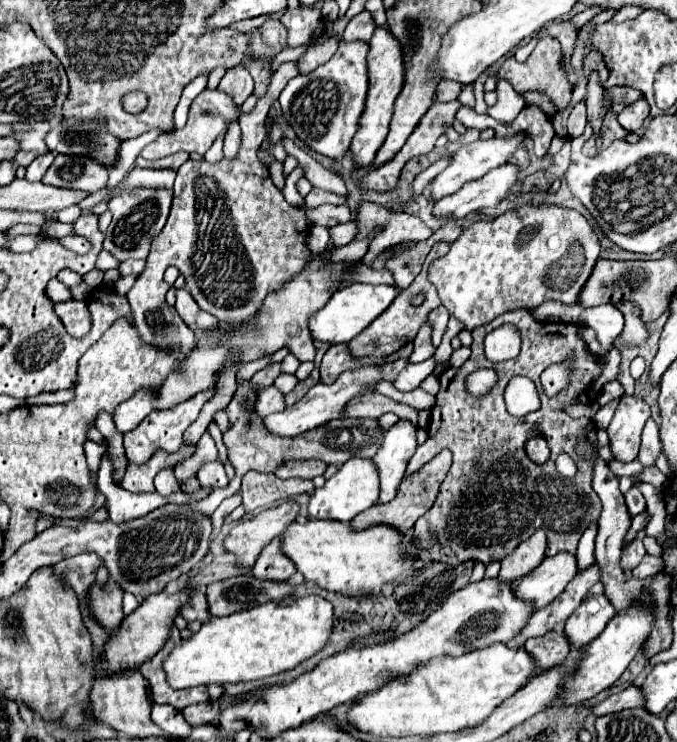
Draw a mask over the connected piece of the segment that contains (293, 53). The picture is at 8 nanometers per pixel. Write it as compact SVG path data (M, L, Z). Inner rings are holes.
M287 47L285 51L281 51L281 55L277 55L277 59L271 63L271 73L277 71L277 67L279 67L281 63L285 63L285 61L297 61L297 59L305 53L305 49L307 49L307 47L297 47L297 49Z

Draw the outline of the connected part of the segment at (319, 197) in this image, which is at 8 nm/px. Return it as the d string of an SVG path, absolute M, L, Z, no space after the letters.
M317 187L311 189L311 193L307 195L307 205L305 207L317 207L321 203L339 203L339 205L343 205L345 197L339 197L331 191L323 191L323 189L317 189Z

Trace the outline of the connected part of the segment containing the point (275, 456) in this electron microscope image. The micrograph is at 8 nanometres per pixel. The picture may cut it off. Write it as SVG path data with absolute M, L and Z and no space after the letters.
M245 381L237 389L235 397L231 399L231 403L225 411L231 419L231 429L223 435L223 443L227 447L229 461L233 463L237 475L223 490L215 488L208 497L190 505L195 511L209 517L225 498L240 491L242 477L247 471L273 473L273 471L277 471L277 467L281 467L283 463L287 463L291 459L319 459L319 461L325 461L327 465L331 465L331 463L343 465L345 461L349 461L353 457L373 459L373 455L377 453L377 447L381 447L381 439L383 439L383 431L381 431L377 419L337 419L337 421L329 421L327 425L315 427L313 431L307 431L305 435L299 435L293 439L273 437L273 435L265 433L265 429L261 427L263 419L259 419L255 415L255 391L249 389L249 381Z

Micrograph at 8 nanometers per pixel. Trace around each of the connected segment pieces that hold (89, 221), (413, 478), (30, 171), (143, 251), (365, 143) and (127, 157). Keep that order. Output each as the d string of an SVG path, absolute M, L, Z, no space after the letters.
M97 215L77 219L75 231L77 231L77 235L87 237L87 239L103 239L103 233L97 229Z
M443 449L435 459L431 459L431 463L423 465L419 471L415 471L413 475L409 475L409 477L405 477L401 481L401 485L399 485L397 495L395 495L393 501L389 501L385 505L373 505L373 507L365 509L355 519L351 519L351 527L353 529L365 529L365 527L373 527L373 525L389 525L389 527L393 525L393 529L405 533L407 529L413 527L413 523L421 515L425 515L431 509L431 505L433 505L433 501L437 497L439 485L443 483L449 467L451 467L451 451Z
M45 153L45 155L39 155L29 167L27 167L27 173L25 173L25 179L27 181L41 181L41 177L45 175L45 171L51 167L55 155L53 153Z
M133 189L133 191L119 191L111 201L109 201L109 211L113 213L113 221L105 233L105 241L103 241L103 249L109 251L115 259L123 261L118 267L120 276L136 275L138 276L145 268L144 260L149 255L149 241L161 233L167 215L169 215L169 207L171 207L171 199L173 199L173 191L165 191L165 189Z
M377 27L373 33L373 39L369 41L369 97L365 99L365 115L361 115L361 123L357 129L357 135L351 143L351 157L355 161L353 169L367 167L373 159L377 149L383 145L385 135L389 131L389 121L393 115L393 103L403 87L403 55L399 41L393 37L389 29Z
M151 131L151 133L145 133L145 135L137 137L137 139L129 139L129 141L123 141L123 143L121 143L119 165L109 169L109 181L107 181L107 187L105 187L107 191L113 189L113 187L117 187L117 183L135 167L135 161L137 161L137 157L139 157L141 149L143 149L149 141L153 141L153 139L157 139L157 137L159 137L159 131L155 131L155 133Z

